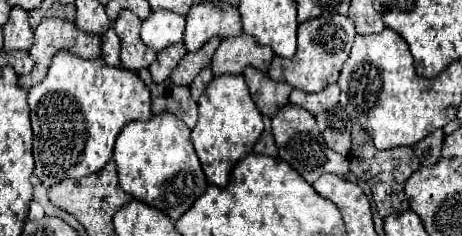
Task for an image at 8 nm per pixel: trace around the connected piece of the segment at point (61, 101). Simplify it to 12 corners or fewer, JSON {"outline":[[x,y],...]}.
{"outline":[[60,50],[28,90],[42,184],[100,172],[148,120],[136,72]]}

